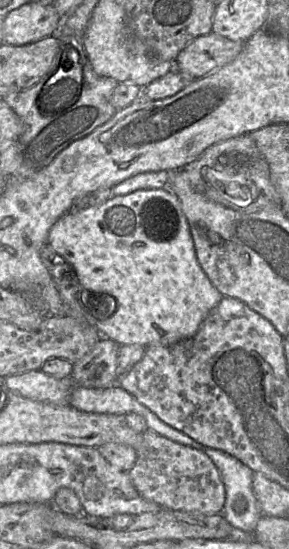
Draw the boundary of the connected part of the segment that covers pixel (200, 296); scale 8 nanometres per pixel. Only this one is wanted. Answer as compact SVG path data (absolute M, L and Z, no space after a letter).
M168 188L139 189L126 195L113 196L98 206L88 206L84 210L62 215L50 228L47 243L69 262L74 268L82 290L91 293L94 309L90 305L83 306L83 313L87 323L96 328L98 332L119 345L141 345L145 348L164 346L176 343L193 336L200 328L202 322L223 297L210 282L200 267L190 233L188 220L182 210L177 196Z

